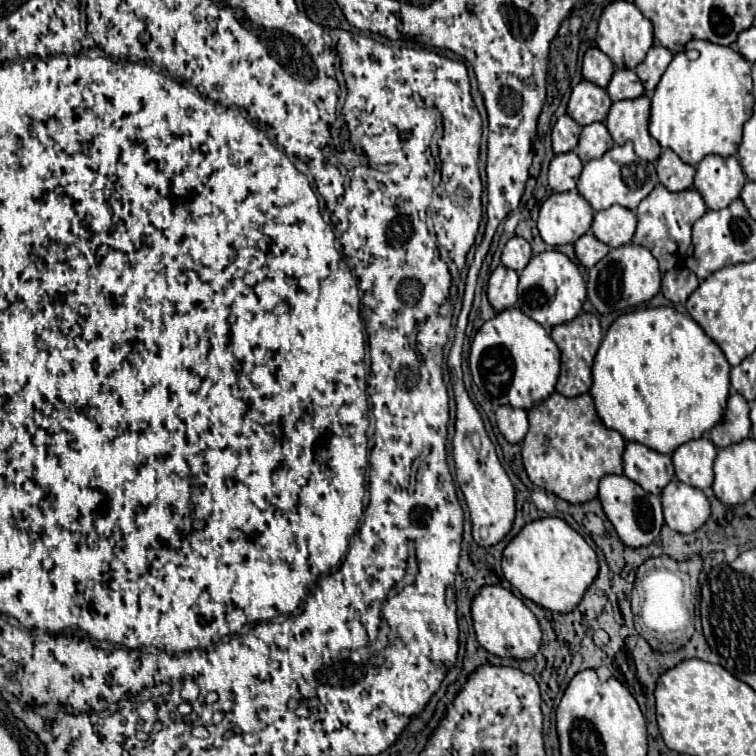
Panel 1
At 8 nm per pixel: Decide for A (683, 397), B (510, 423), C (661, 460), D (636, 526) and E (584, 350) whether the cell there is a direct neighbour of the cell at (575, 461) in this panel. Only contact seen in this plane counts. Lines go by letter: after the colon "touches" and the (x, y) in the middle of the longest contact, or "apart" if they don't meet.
A: touches (602, 421)
B: touches (528, 426)
C: touches (622, 458)
D: touches (604, 476)
E: touches (570, 396)

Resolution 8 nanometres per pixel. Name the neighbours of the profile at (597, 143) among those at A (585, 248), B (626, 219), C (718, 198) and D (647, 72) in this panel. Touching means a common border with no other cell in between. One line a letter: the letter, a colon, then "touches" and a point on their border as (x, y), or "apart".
A: apart
B: apart
C: apart
D: apart

